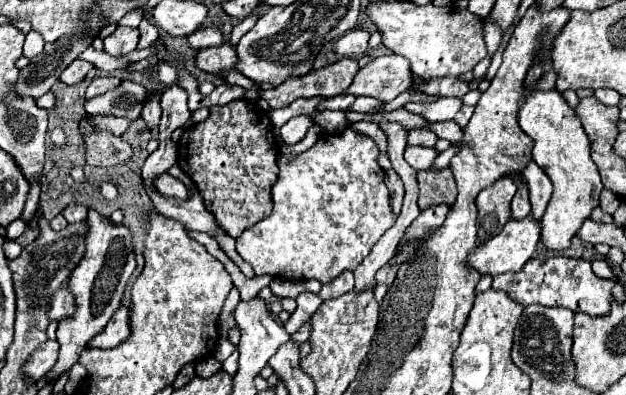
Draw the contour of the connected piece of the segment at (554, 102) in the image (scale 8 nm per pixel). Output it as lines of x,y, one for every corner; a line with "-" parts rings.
543,61
533,63
525,75
525,89
529,93
519,105
519,127
535,141
533,161
547,173
547,177
553,183
553,197
543,215
541,241
549,251
559,253
571,245
575,231
599,205
599,193
603,189
603,183
597,165
589,155
589,139
583,133
579,117
557,89
541,91
535,87
541,75

